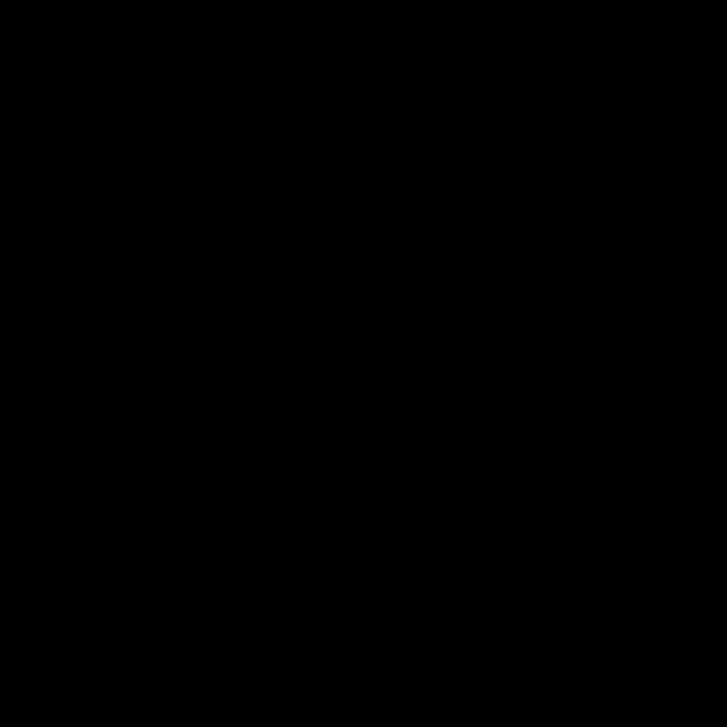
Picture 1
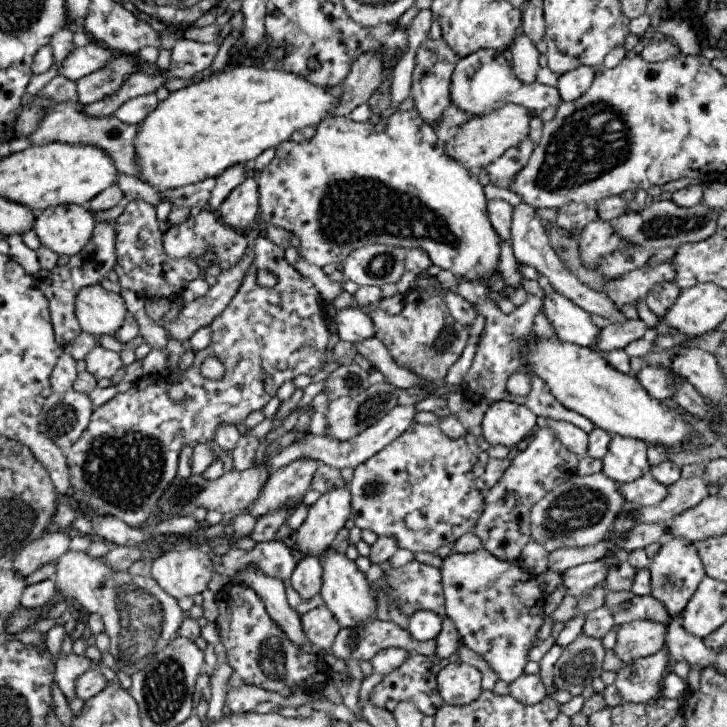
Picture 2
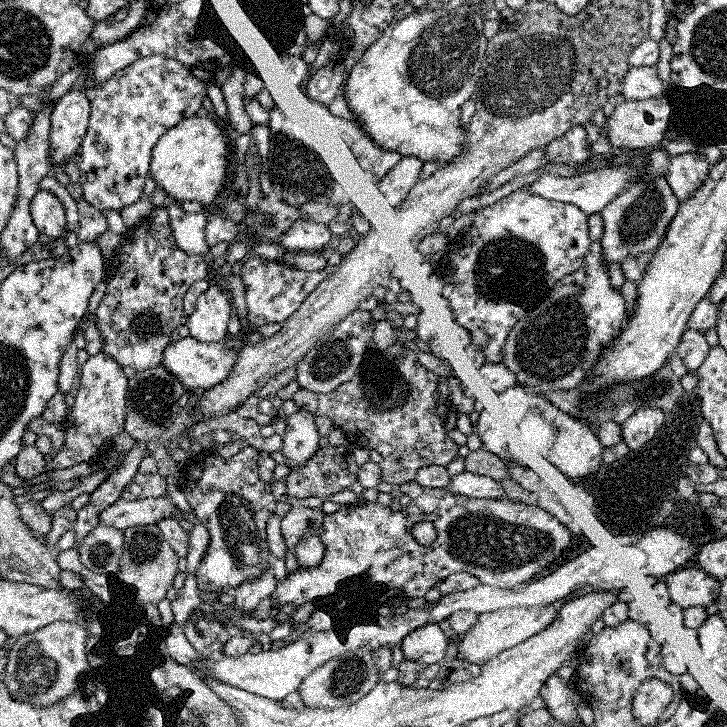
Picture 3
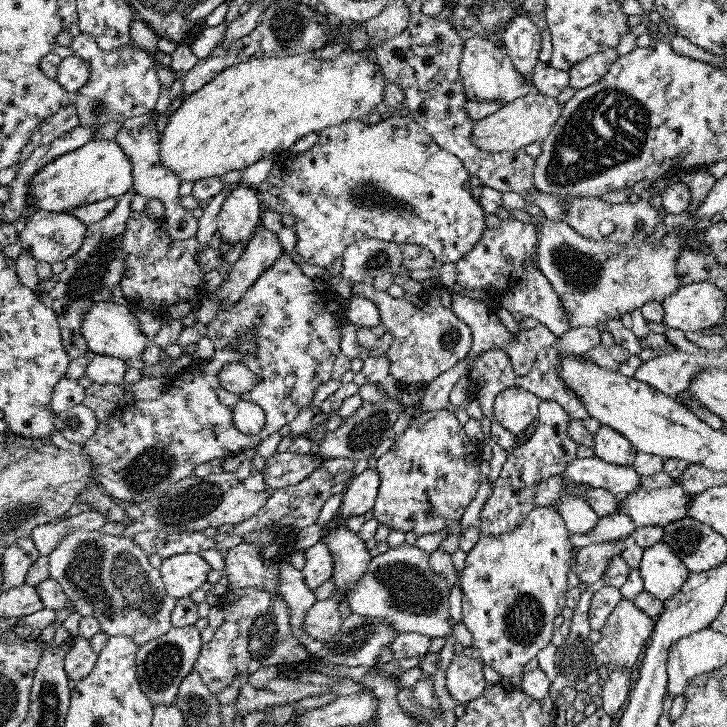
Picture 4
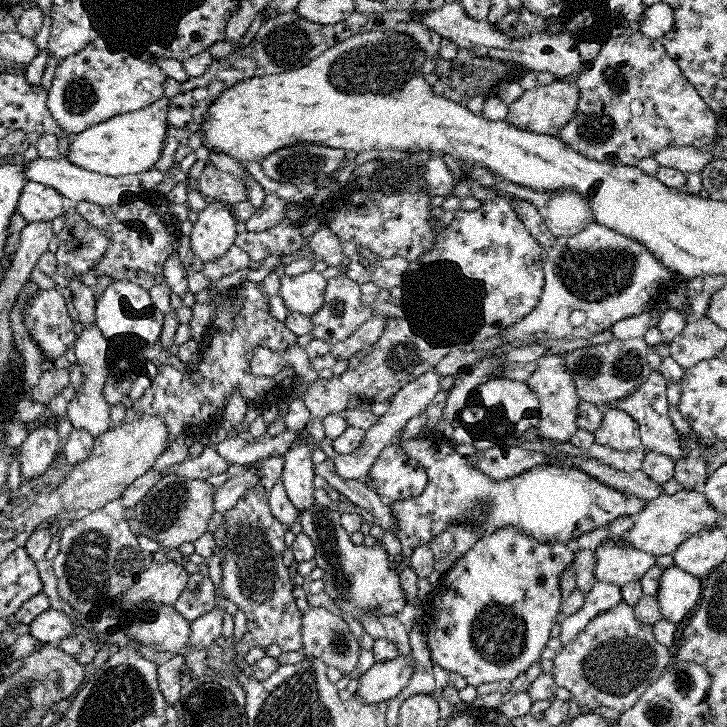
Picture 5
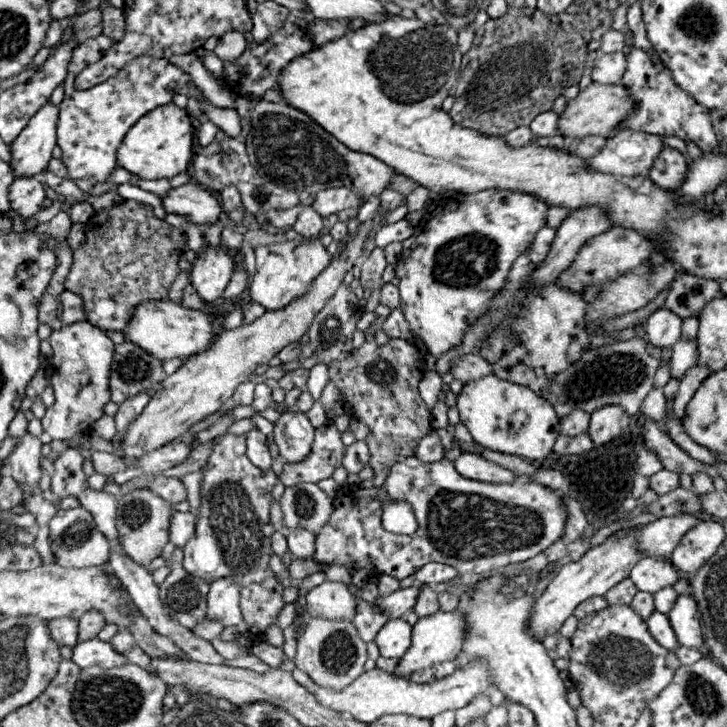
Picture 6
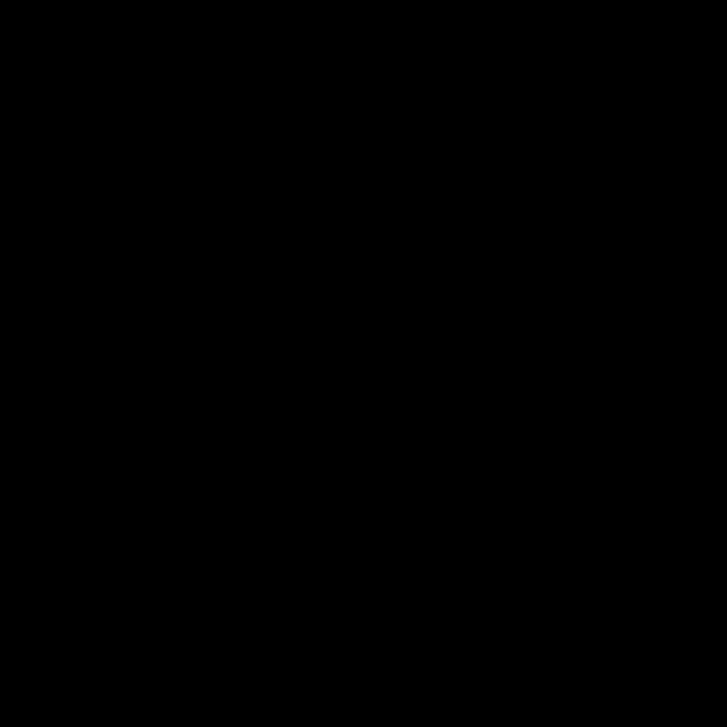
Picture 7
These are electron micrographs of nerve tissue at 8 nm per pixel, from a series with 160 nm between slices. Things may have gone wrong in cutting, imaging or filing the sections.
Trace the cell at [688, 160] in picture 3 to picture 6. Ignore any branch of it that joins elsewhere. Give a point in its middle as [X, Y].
[669, 168]

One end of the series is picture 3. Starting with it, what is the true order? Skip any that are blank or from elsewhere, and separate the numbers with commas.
3, 6, 5, 4, 2

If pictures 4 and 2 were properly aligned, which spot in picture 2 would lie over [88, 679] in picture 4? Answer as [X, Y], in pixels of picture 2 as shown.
[88, 697]

